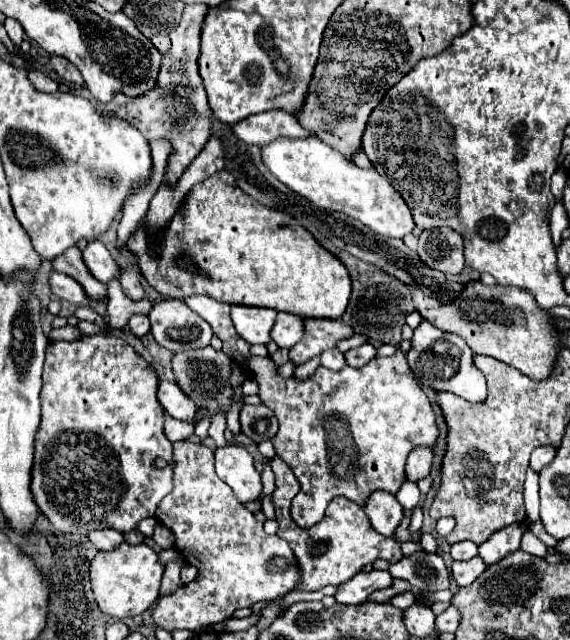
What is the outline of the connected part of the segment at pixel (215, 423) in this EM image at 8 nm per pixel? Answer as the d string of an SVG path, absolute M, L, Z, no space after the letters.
M219 410L219 412L211 418L211 428L209 428L209 436L215 440L217 448L221 448L221 446L227 444L225 438L223 438L223 430L225 430L225 428L227 428L227 424L225 424L225 412Z

